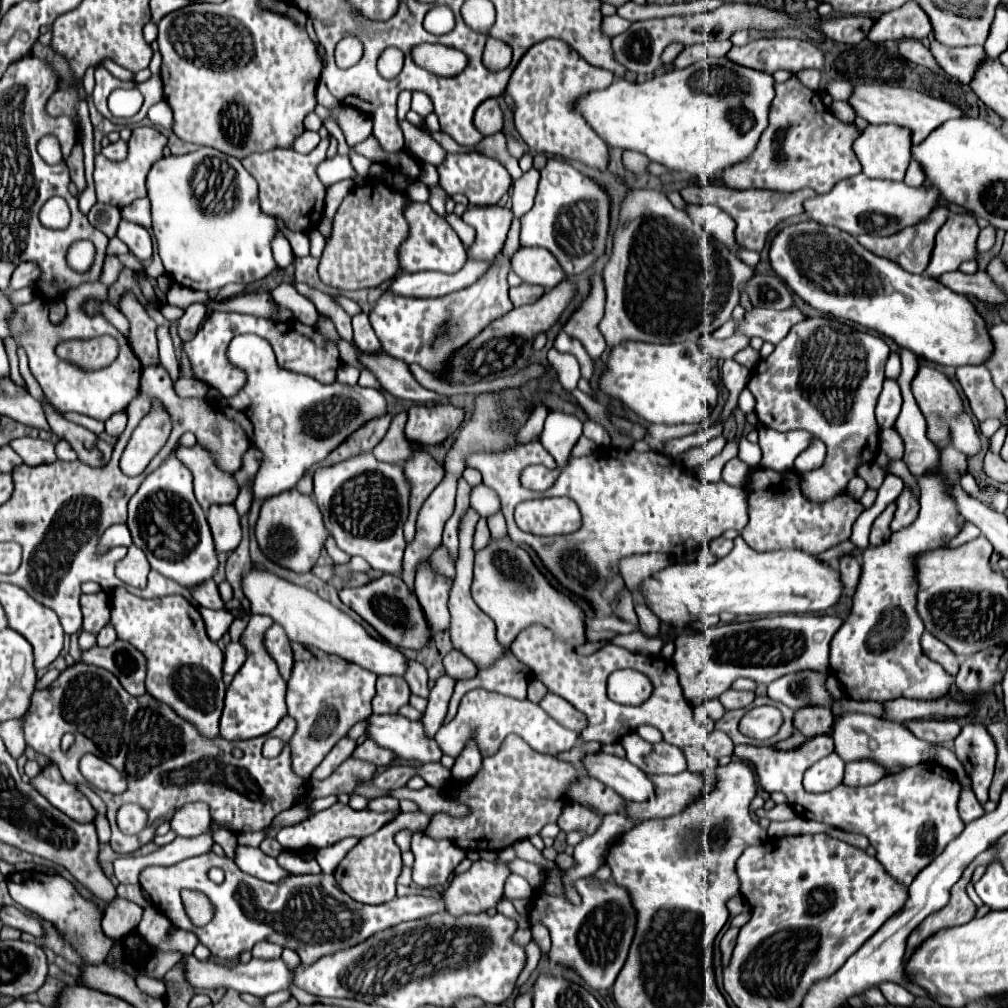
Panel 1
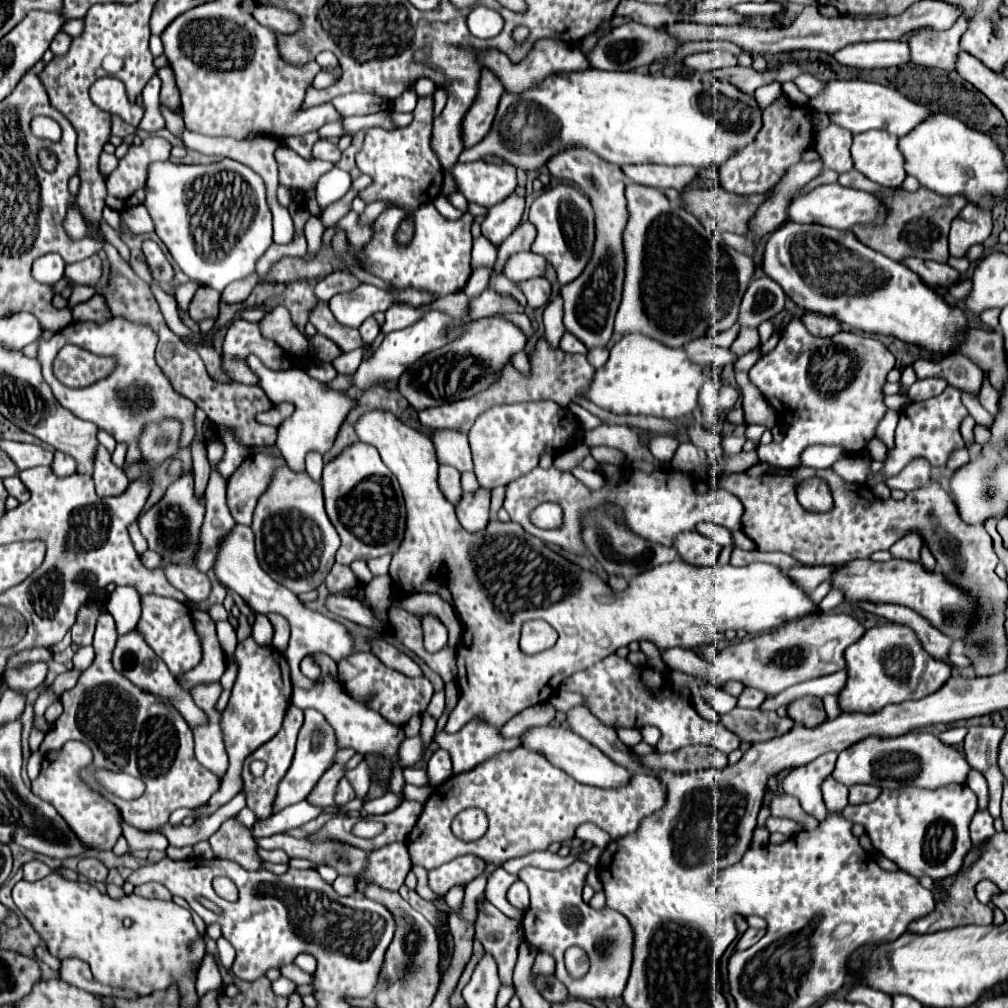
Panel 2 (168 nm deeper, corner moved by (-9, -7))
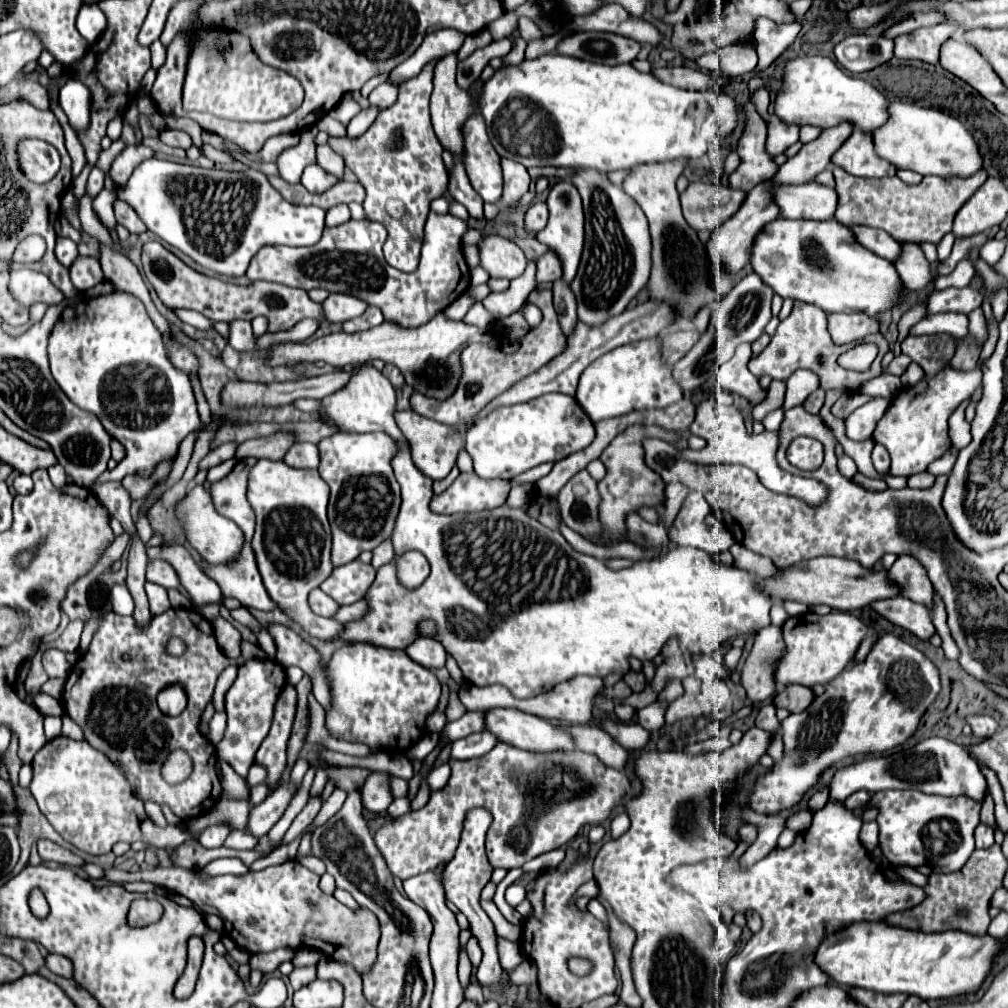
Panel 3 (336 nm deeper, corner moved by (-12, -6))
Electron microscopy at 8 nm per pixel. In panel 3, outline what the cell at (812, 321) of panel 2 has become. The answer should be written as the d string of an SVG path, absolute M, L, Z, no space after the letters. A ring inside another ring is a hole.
M830 314L828 330L836 344L848 344L862 340L868 334L876 334L878 320L868 314Z

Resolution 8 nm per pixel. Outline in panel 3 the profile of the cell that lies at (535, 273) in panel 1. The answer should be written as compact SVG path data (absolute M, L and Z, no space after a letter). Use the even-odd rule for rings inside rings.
M484 236L478 242L480 268L484 268L490 278L516 278L526 268L524 252L508 238L502 236Z

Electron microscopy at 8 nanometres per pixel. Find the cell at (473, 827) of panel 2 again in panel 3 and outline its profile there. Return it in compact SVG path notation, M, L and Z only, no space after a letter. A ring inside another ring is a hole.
M476 808L466 816L462 840L458 844L458 850L456 850L454 858L448 862L448 866L444 870L442 882L444 882L444 888L446 888L446 898L452 904L456 904L460 908L460 912L470 920L472 934L478 938L480 948L484 952L484 958L482 958L482 962L478 966L478 974L476 974L478 982L486 984L486 986L492 986L492 992L496 994L500 984L502 984L502 966L500 966L500 960L498 960L498 954L496 954L496 932L494 932L492 920L480 908L480 890L486 886L486 882L490 880L492 870L494 870L490 866L488 858L486 858L486 852L484 852L484 836L486 836L486 830L488 830L490 822L492 822L492 816L484 808Z

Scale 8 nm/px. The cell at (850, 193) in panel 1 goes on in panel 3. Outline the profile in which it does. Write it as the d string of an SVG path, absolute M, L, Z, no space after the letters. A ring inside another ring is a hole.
M814 180L796 186L776 184L772 188L772 198L776 206L780 206L780 216L794 220L832 220L838 206L836 190Z

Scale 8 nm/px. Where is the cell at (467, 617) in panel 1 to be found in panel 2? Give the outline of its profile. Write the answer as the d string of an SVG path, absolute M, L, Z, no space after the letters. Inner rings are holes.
M479 489L477 493L463 493L463 499L455 507L455 513L465 531L485 531L489 523L489 499L491 493L487 489Z

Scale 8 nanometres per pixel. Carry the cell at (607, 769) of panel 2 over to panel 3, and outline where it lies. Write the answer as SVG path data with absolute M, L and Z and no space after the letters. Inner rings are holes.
M490 708L484 712L486 714L486 730L494 734L500 742L512 744L522 750L532 750L532 752L546 752L546 750L574 750L574 742L568 732L564 732L560 726L554 726L552 722L526 714L516 708Z

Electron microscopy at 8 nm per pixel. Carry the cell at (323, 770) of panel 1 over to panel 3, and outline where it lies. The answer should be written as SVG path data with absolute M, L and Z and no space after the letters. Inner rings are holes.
M310 798L308 800L308 804L304 806L304 810L294 818L294 822L292 822L292 826L288 828L288 832L284 834L284 838L282 838L282 844L290 844L292 840L296 840L310 824L312 824L312 820L316 818L316 814L318 814L318 810L320 810L320 806L322 806L322 802L320 802L320 798Z

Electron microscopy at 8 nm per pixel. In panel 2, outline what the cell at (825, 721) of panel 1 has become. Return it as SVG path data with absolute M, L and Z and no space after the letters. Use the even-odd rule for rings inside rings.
M803 697L789 703L787 713L795 723L803 723L805 727L817 727L827 719L823 701L817 697Z

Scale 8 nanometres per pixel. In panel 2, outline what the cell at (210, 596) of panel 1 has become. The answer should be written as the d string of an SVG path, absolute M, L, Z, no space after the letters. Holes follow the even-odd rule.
M167 565L165 575L173 587L177 587L181 593L185 593L191 601L205 601L211 595L211 581L207 573L195 569L195 567L183 567L183 565Z

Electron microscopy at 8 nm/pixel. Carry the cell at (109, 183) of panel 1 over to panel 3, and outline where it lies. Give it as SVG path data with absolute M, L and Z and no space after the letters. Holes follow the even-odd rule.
M126 146L118 156L116 160L112 162L112 168L110 168L110 178L118 184L118 186L124 186L126 180L130 178L130 174L134 172L134 168L144 162L146 158L152 158L152 150L146 148L146 146Z

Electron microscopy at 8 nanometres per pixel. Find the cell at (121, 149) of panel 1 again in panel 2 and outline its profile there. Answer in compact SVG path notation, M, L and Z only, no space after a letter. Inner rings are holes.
M101 153L101 161L99 161L99 171L103 175L109 175L111 171L115 171L115 167L119 165L119 159L115 155L109 155L109 153Z

